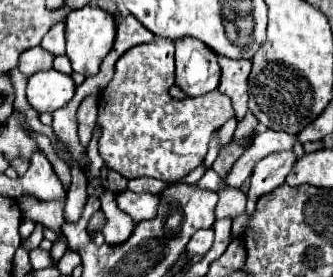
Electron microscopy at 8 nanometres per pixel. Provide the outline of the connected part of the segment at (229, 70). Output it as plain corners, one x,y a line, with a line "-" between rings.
216,55
222,77
218,91
232,99
232,107
236,117
242,119
248,111
248,75
250,75
250,61
248,59
226,59
224,55

